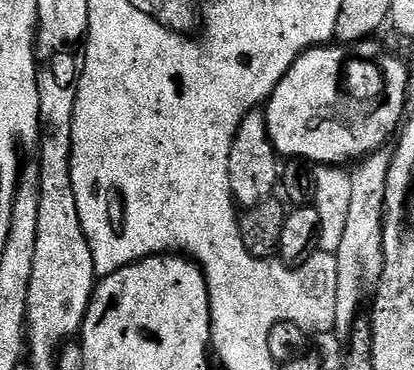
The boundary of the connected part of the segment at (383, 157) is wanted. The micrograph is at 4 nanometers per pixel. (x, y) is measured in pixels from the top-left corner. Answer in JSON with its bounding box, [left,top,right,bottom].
[333,144,395,343]

